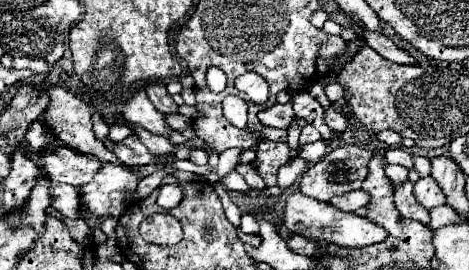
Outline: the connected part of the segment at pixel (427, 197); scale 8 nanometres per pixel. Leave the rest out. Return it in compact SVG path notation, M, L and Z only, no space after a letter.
M421 177L417 183L415 183L415 199L431 209L431 207L437 207L437 205L443 205L447 199L443 195L443 191L439 191L439 185L435 183L435 179L431 177Z

